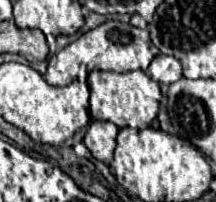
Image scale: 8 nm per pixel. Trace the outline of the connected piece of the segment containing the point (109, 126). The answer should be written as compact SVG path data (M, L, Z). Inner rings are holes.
M91 121L83 143L95 159L109 163L113 159L117 133L119 133L119 129L109 121Z

